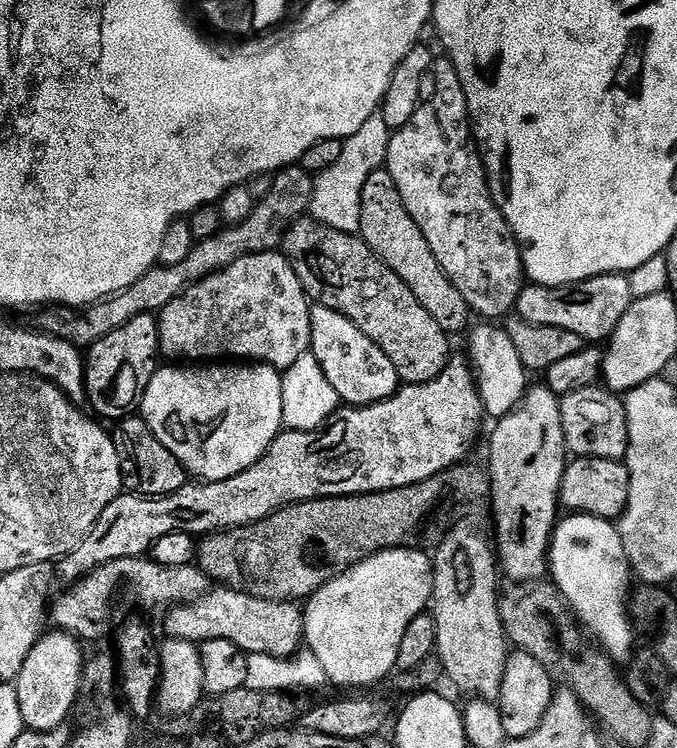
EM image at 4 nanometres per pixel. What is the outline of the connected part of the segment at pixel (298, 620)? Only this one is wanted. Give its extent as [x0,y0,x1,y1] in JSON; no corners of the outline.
[165,586,304,660]

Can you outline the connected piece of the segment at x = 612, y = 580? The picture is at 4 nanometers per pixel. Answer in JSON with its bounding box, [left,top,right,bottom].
[547,513,634,666]

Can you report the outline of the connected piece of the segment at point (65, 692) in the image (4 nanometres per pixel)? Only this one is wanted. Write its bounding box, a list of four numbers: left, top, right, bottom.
[14,631,86,732]

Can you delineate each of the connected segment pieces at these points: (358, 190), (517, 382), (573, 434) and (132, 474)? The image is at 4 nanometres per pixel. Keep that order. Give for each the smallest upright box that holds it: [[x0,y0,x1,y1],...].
[[308,114,393,233],[467,322,530,418],[560,386,628,461],[114,414,189,498]]

